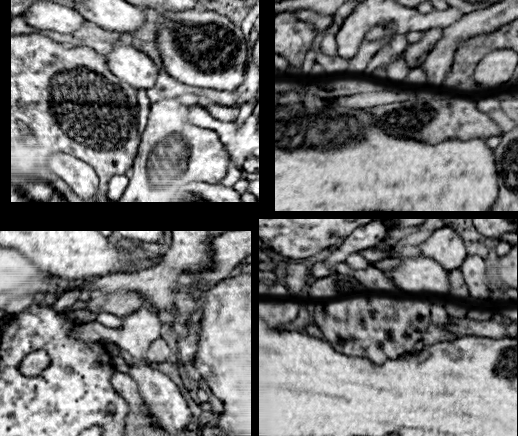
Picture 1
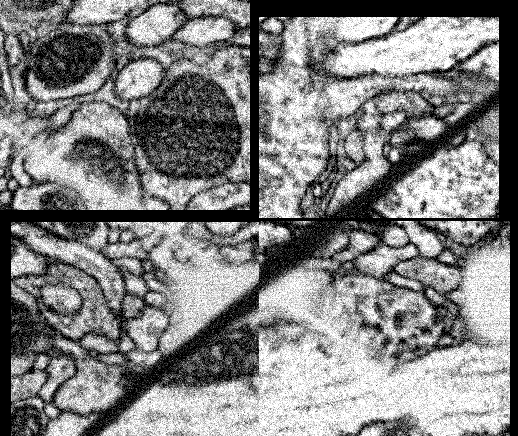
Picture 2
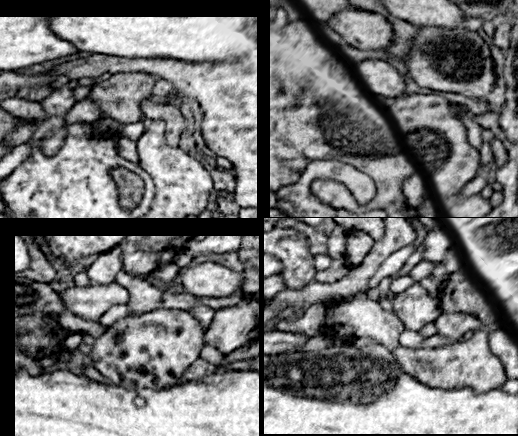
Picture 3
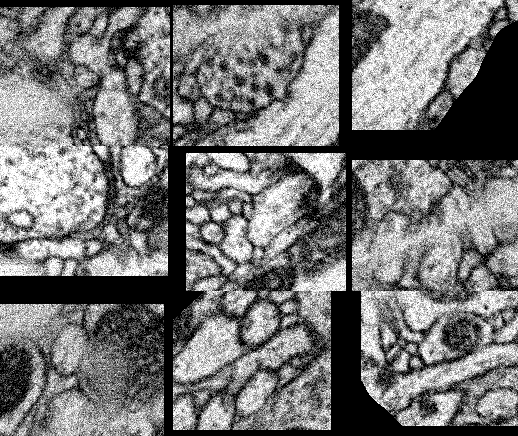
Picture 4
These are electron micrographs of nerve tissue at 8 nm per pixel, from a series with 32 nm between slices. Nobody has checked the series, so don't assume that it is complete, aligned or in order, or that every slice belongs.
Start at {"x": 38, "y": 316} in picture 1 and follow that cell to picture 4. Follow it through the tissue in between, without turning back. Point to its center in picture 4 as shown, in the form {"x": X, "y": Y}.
{"x": 53, "y": 174}

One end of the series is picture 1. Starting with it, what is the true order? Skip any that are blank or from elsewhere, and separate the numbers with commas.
1, 4, 2, 3

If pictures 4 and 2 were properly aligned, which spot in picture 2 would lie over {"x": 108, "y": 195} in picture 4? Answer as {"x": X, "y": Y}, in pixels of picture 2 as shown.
{"x": 491, "y": 233}

